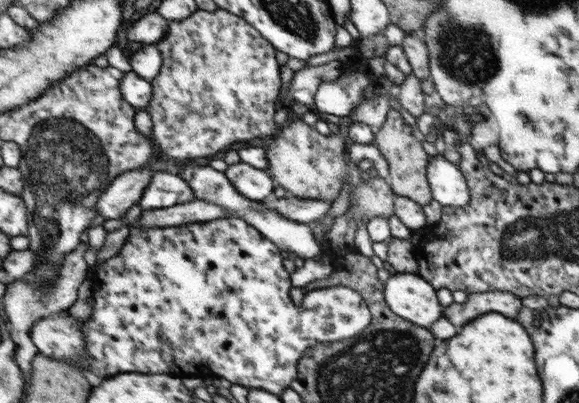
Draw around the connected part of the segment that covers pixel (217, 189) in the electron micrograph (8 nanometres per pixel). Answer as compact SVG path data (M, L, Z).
M190 163L186 164L178 174L184 177L184 179L188 179L190 187L194 189L194 193L196 193L198 199L220 205L220 207L224 207L230 215L238 216L244 219L244 221L248 221L248 223L254 225L266 239L273 241L279 248L282 248L284 253L294 253L302 259L318 258L320 256L321 249L314 239L314 235L312 235L311 227L307 224L290 221L290 219L284 218L284 216L278 214L278 212L268 210L268 208L262 206L260 202L255 202L243 196L236 189L236 186L230 183L230 179L228 179L225 172L217 171L208 165Z

